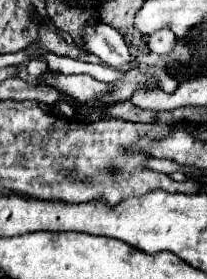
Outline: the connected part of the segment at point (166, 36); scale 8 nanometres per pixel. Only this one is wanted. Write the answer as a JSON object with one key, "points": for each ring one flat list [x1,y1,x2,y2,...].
{"points":[[159,29,155,33,149,35,147,39,147,47,151,53,157,53,157,55,165,55,169,53,173,47,175,47,175,33,171,29]]}

